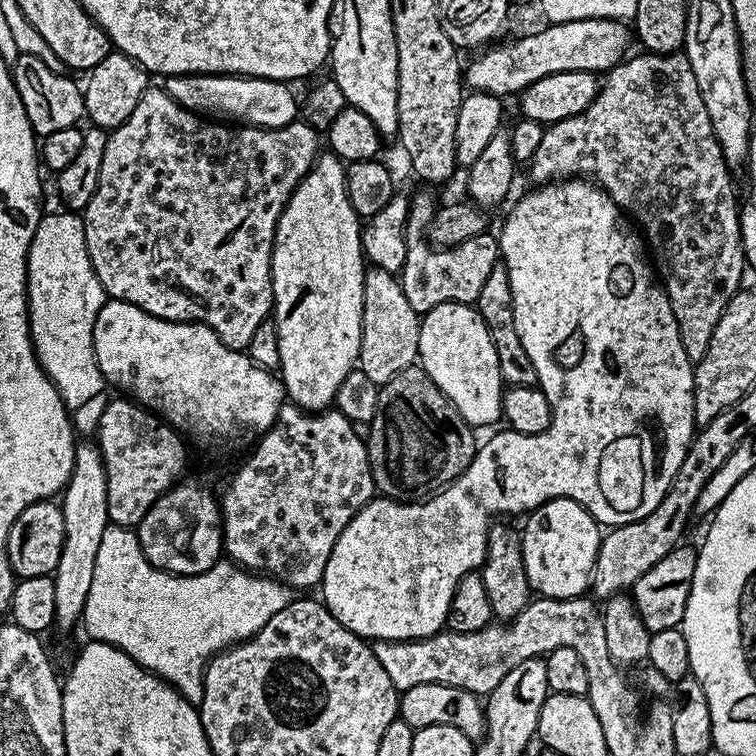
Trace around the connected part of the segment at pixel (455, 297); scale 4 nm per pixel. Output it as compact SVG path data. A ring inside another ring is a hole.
M420 192L410 200L408 225L406 226L406 262L398 273L398 279L410 306L418 313L434 310L443 304L475 305L478 293L490 275L490 270L500 260L500 245L491 231L470 238L453 248L434 248L428 243L426 233L437 205L432 204L428 192Z

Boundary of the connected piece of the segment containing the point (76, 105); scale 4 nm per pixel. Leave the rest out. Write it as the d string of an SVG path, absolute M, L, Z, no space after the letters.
M20 54L11 65L10 71L22 106L32 123L33 132L46 137L54 134L54 130L75 128L85 119L81 85L79 83L76 85L71 75L54 74L54 70L50 70L47 59L39 60L36 56Z

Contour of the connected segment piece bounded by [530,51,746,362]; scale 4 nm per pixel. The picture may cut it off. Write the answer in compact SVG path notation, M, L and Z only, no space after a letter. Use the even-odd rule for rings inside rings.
M683 51L643 55L629 55L615 68L608 69L603 77L600 92L594 98L594 102L590 102L590 106L586 106L586 110L582 110L582 114L574 114L562 122L549 124L545 127L542 142L538 145L538 150L534 150L534 158L530 162L533 180L531 183L536 186L543 186L561 180L591 178L608 193L608 197L620 207L621 212L627 214L639 225L642 229L643 239L650 249L651 259L658 269L663 290L668 295L670 306L674 310L674 318L678 322L678 334L682 338L682 350L686 350L688 359L695 362L701 360L706 354L706 346L710 346L710 334L714 334L714 326L718 326L718 318L722 318L722 310L726 310L732 295L741 291L740 279L743 278L744 272L746 273L744 244L740 240L738 196L736 200L736 192L732 189L733 173L730 171L728 163L724 160L722 150L718 146L716 135L710 126L710 114L706 114L706 102L702 102L698 82L694 82L694 70L690 70L690 62L684 57Z

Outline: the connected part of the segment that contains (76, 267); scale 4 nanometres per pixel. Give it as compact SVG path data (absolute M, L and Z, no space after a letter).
M59 210L41 215L34 230L34 238L28 251L28 331L36 358L44 367L49 380L54 382L58 394L70 410L84 408L103 388L106 381L94 354L94 322L98 310L102 310L106 293L94 274L90 254L86 250L83 215L67 210Z

